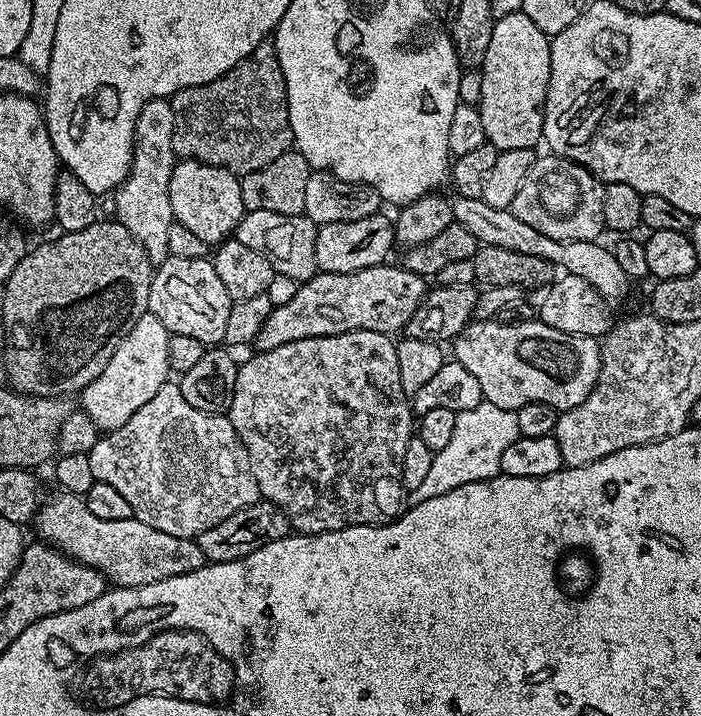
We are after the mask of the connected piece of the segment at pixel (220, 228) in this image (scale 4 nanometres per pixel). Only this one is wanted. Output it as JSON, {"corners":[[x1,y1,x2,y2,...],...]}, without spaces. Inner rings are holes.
{"corners":[[177,159,170,174,170,210,175,223,186,226,209,246,219,246,235,233,246,211,240,177,227,168,210,166,197,160]]}

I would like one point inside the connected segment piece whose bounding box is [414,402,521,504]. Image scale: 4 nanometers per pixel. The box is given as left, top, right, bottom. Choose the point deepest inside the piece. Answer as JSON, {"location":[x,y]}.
{"location":[474,454]}

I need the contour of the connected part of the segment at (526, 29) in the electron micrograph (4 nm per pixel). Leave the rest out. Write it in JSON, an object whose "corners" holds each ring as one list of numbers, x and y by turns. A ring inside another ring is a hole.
{"corners":[[511,12,499,17,493,23,490,34,490,47,486,49,486,58,479,66,482,74,482,98,479,110,482,114,482,126,486,130,487,143,493,144,501,152,506,150,535,149,544,139,544,107,546,106,546,90,550,86,550,37,524,12]]}

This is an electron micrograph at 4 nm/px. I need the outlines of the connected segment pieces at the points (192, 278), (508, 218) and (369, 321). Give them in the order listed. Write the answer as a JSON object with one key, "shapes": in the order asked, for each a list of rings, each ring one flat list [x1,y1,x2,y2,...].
{"shapes":[[[169,256,153,271,148,310,155,314,158,322,162,322,162,326,166,326,168,333,173,336,186,334,186,338,198,338,198,342,206,346,223,345,226,321,230,319,233,303,211,259]],[[453,199,452,218,455,223,466,226,466,230,470,230,470,234,474,234,474,238,480,244,502,246,502,250,514,250,518,254,534,254,534,258,542,258,553,266,561,264,565,273,582,278,609,302,622,299,628,292,630,281,626,270,618,266,618,258,614,258,611,247,603,248,596,240,546,238,542,230,534,230,534,226,522,222,522,218,518,218,518,214,514,214,511,208,486,206,482,199]],[[385,262,357,272,346,274,330,274,329,272,317,271,315,276,303,281,297,287,294,298,286,302,286,306,278,306,272,309,270,318,266,318,262,328,258,330,254,341,256,352,269,352,274,346,286,346,286,342,294,342,302,338,318,338,319,336,337,336,347,332,358,330,370,330,385,334,396,334,408,325,414,310,424,301,426,295,425,277,409,272,403,266,391,268,391,263]]]}

